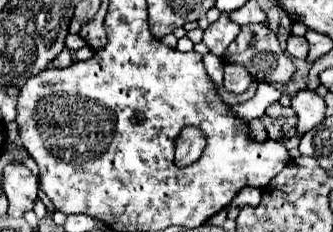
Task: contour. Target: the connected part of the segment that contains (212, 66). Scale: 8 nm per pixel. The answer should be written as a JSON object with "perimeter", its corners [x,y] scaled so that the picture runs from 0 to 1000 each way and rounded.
{"perimeter":[[[619,233],[613,241],[613,276],[619,276],[619,302],[625,302],[625,328],[637,336],[643,362],[667,362],[667,250],[643,241],[643,233]]]}

